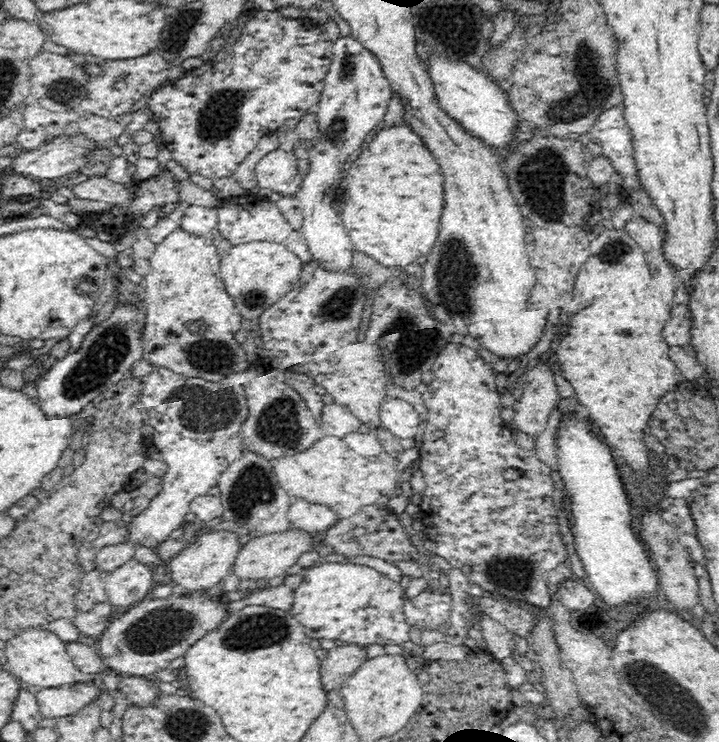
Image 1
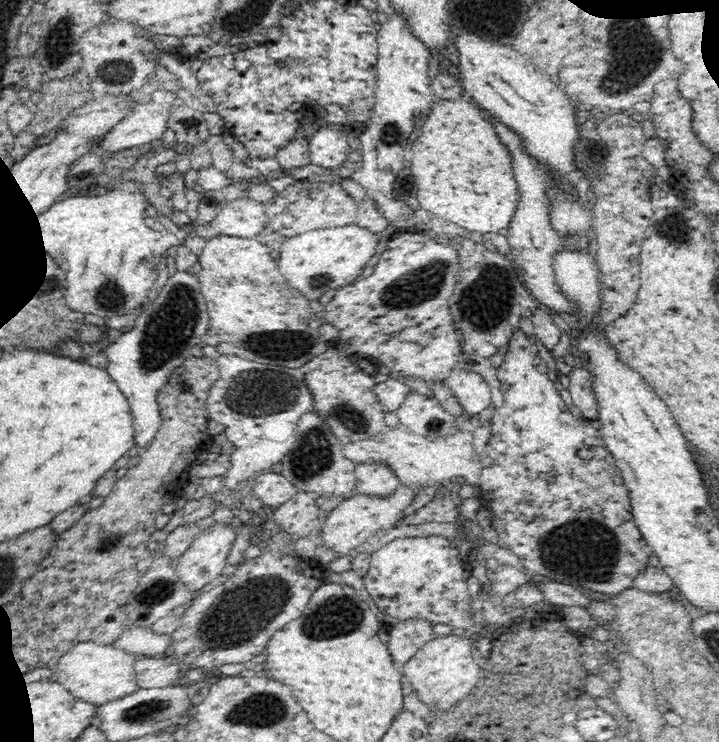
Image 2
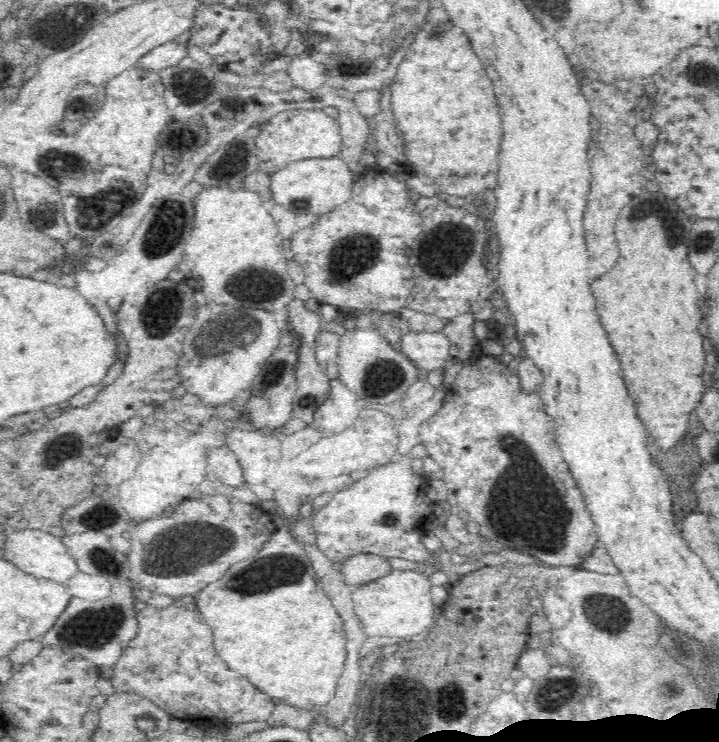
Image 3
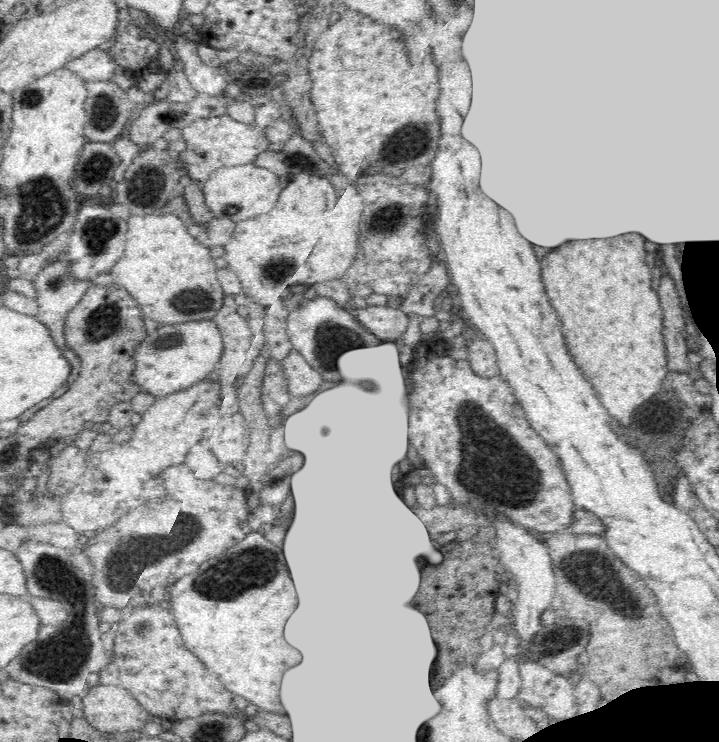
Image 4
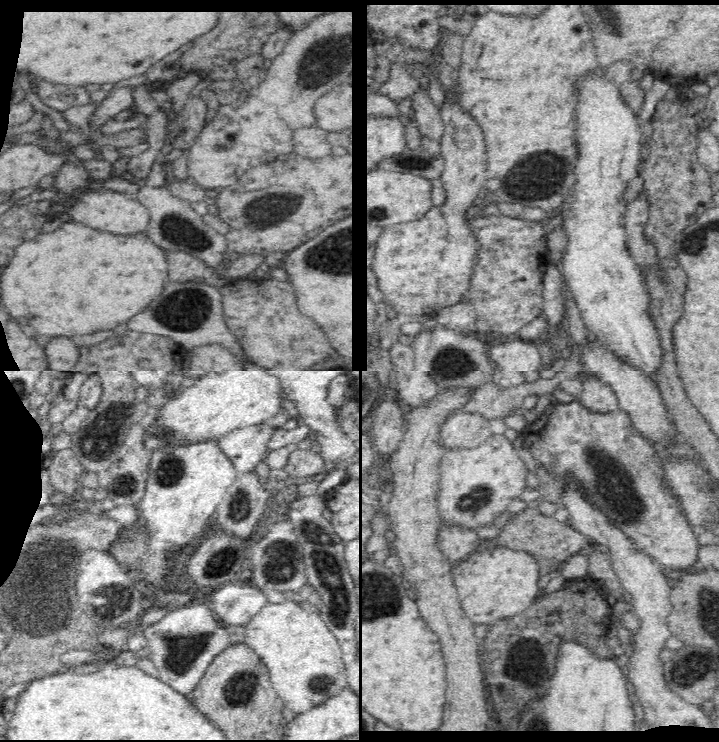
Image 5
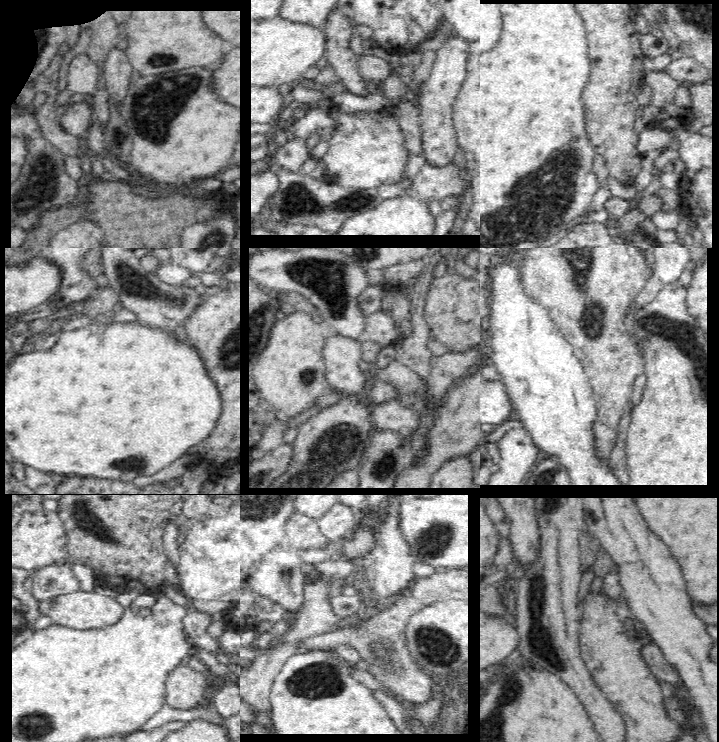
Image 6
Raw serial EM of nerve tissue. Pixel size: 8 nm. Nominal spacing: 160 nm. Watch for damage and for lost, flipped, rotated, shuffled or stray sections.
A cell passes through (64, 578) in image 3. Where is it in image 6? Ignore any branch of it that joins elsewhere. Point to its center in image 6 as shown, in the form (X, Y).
(81, 610)

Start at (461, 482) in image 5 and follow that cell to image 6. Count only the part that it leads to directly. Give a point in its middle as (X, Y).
(450, 531)

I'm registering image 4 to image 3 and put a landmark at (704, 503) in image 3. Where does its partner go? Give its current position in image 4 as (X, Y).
(663, 450)

